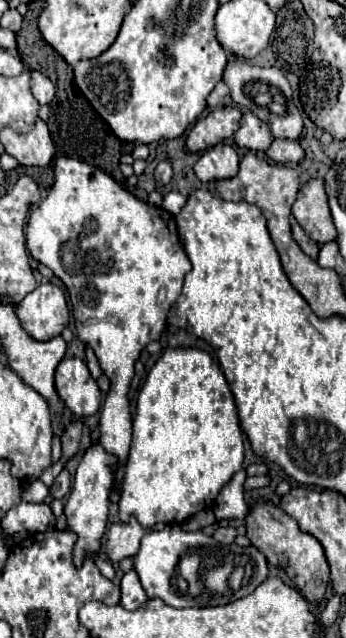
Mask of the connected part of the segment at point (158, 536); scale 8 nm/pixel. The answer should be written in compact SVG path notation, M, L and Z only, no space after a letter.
M177 524L165 525L163 531L151 531L141 539L141 549L133 557L133 569L137 571L141 585L149 599L161 599L165 605L171 605L171 607L201 607L201 605L223 605L225 603L225 595L219 595L219 593L211 595L213 599L211 603L197 603L197 599L187 599L175 587L169 589L181 553L187 552L187 549L191 547L195 547L195 532L185 533Z

